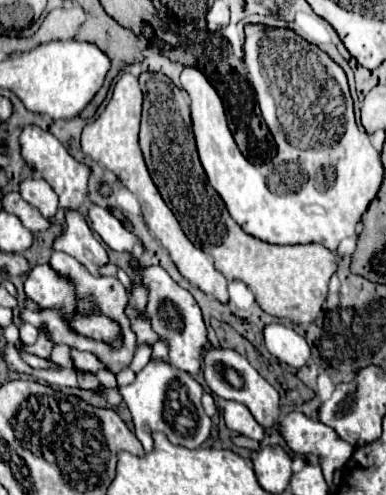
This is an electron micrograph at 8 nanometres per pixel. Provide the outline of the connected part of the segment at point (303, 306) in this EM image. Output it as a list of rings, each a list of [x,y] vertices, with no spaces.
[[[141,73],[143,117],[139,145],[163,201],[181,223],[187,239],[209,253],[215,269],[227,279],[243,281],[255,295],[259,307],[273,317],[289,317],[295,323],[317,319],[331,275],[337,269],[337,257],[327,247],[309,245],[269,245],[247,235],[227,213],[221,197],[207,185],[205,171],[199,163],[189,117],[189,95],[163,73]]]

